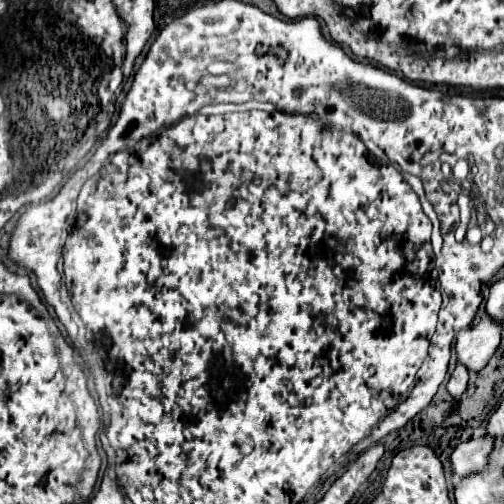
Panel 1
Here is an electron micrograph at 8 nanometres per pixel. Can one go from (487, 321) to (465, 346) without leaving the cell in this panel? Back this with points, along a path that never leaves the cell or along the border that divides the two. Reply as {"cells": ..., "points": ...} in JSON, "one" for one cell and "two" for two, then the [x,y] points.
{"cells":"one","points":[[478,337]]}

